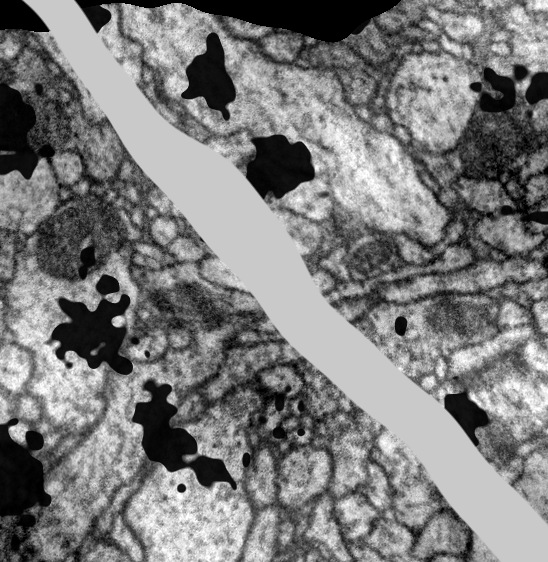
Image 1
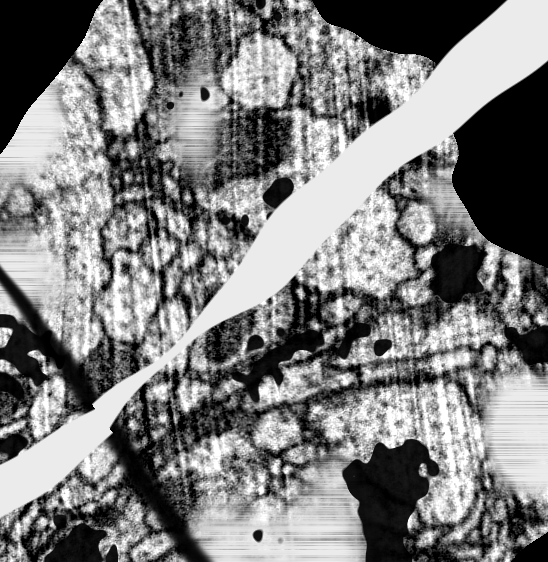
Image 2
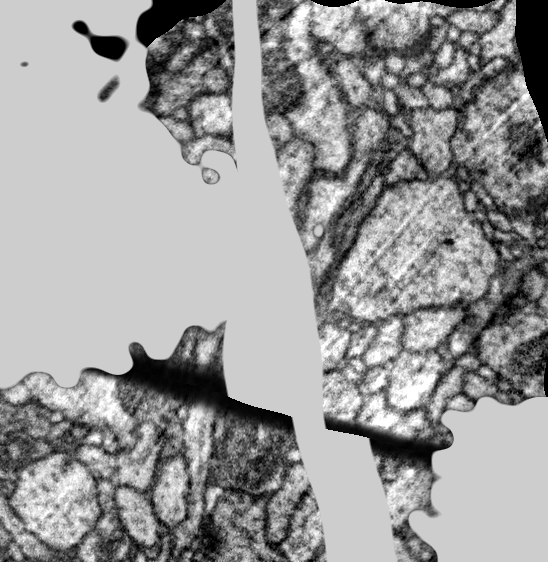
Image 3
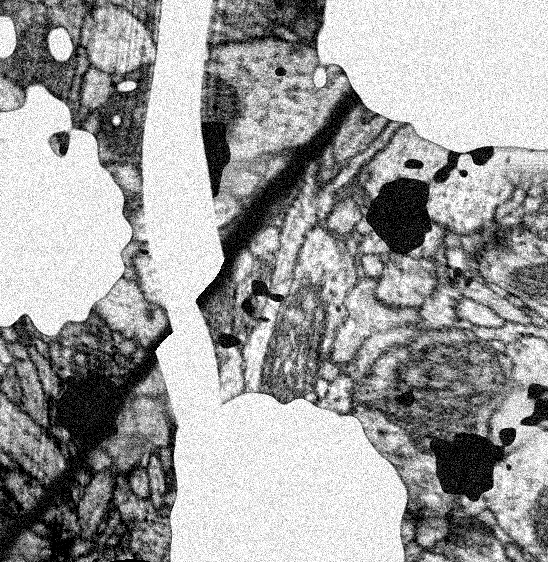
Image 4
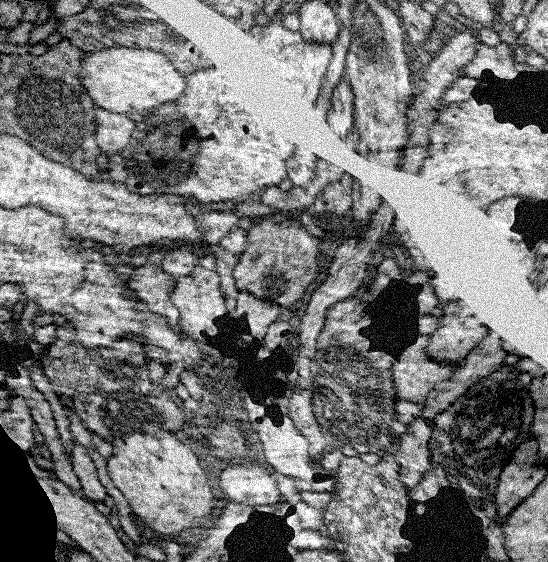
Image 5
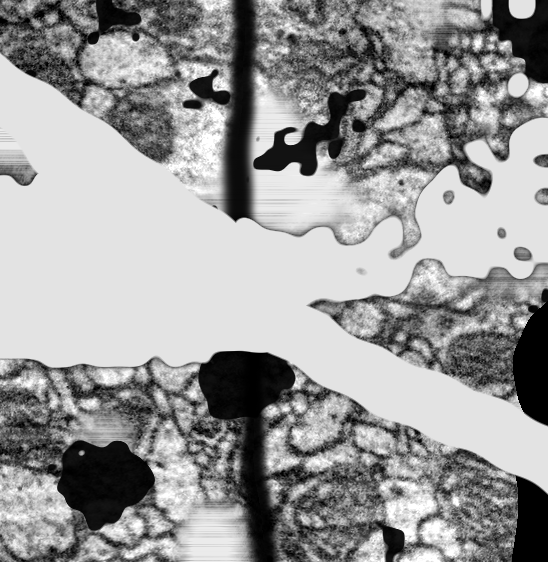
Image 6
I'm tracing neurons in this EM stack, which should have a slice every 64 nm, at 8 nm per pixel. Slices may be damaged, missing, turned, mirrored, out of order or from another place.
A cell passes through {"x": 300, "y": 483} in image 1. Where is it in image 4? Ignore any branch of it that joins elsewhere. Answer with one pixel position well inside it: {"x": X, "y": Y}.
{"x": 409, "y": 276}

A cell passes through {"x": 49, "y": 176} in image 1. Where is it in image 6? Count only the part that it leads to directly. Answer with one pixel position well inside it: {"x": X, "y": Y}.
{"x": 119, "y": 60}

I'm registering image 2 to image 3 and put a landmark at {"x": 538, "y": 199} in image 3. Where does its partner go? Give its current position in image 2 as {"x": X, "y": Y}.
{"x": 543, "y": 519}

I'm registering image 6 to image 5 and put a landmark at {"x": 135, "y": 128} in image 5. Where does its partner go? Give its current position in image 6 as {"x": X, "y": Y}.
{"x": 114, "y": 103}

